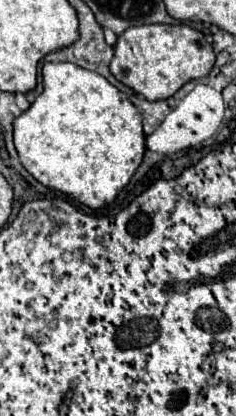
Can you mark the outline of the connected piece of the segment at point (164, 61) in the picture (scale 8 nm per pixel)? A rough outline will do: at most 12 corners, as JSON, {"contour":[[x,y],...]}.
{"contour":[[187,24],[129,26],[111,74],[167,100],[215,66]]}

